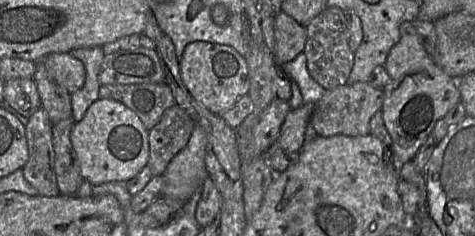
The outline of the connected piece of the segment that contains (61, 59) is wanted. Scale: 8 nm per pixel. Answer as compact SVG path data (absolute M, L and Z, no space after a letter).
M52 53L43 59L43 65L48 77L70 94L84 85L85 66L70 53Z

